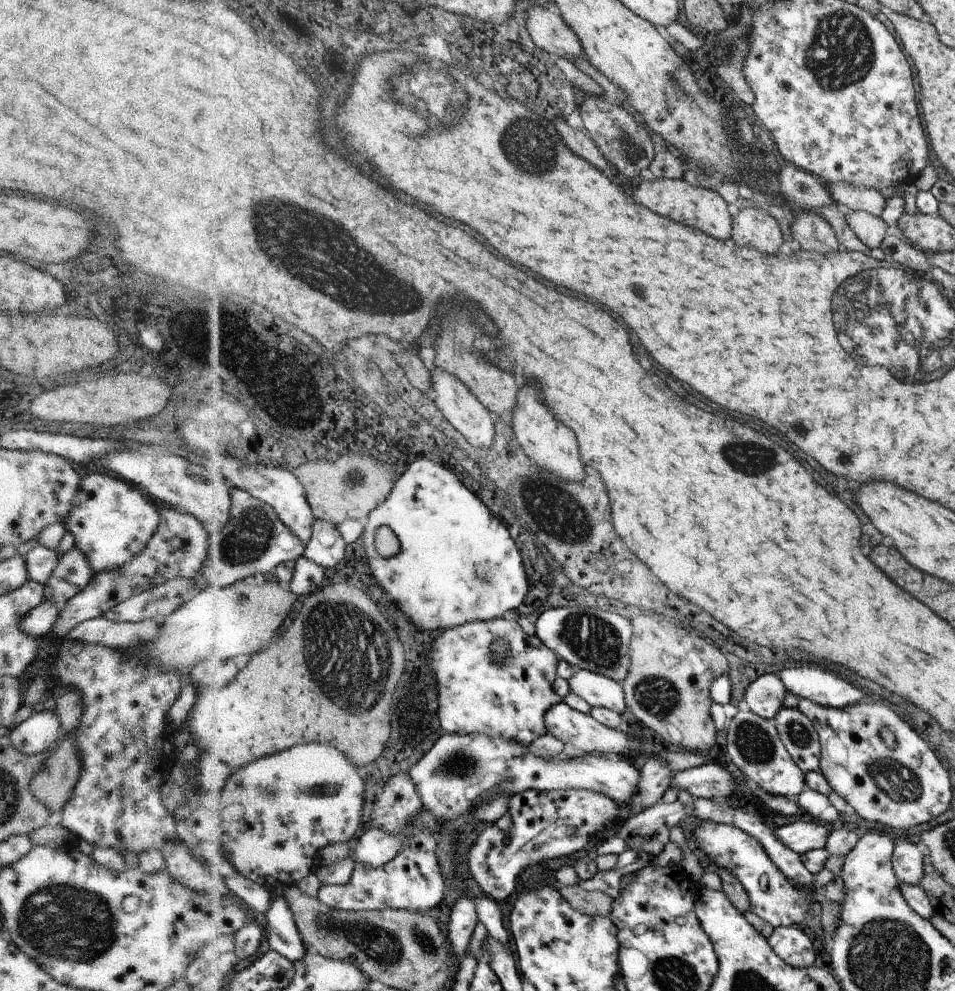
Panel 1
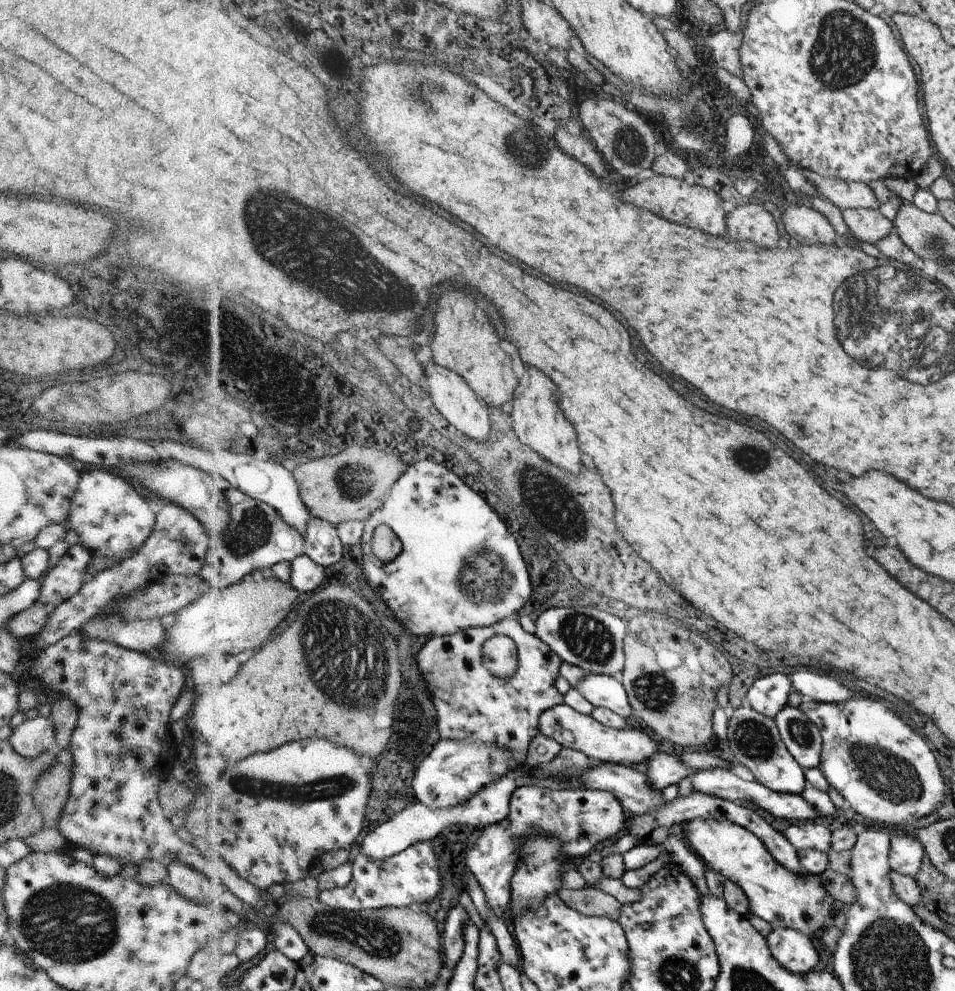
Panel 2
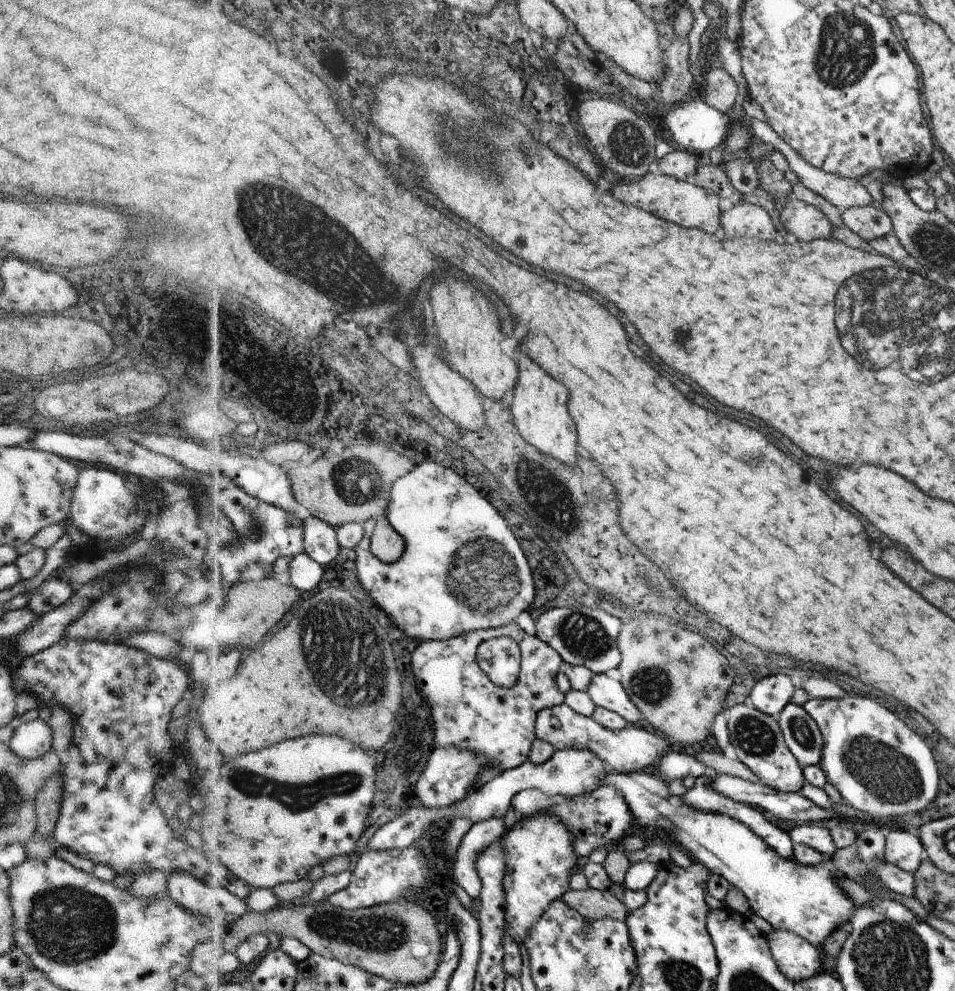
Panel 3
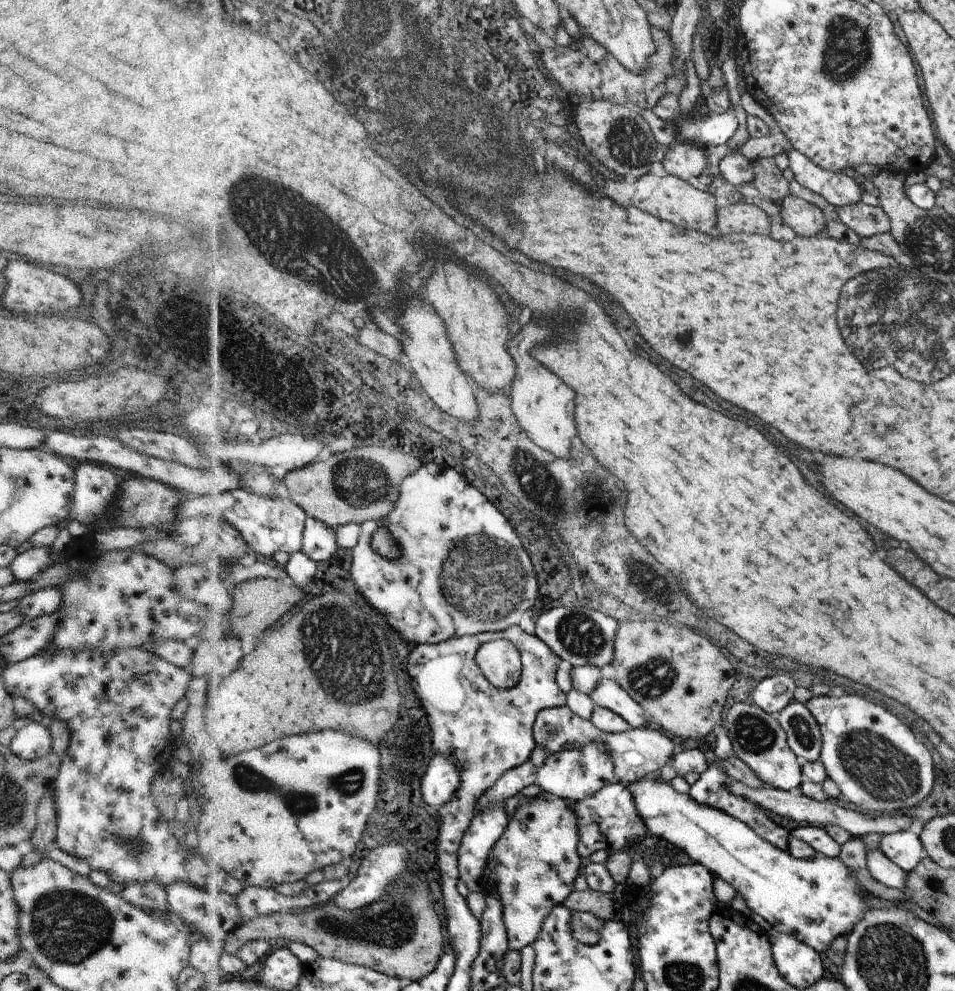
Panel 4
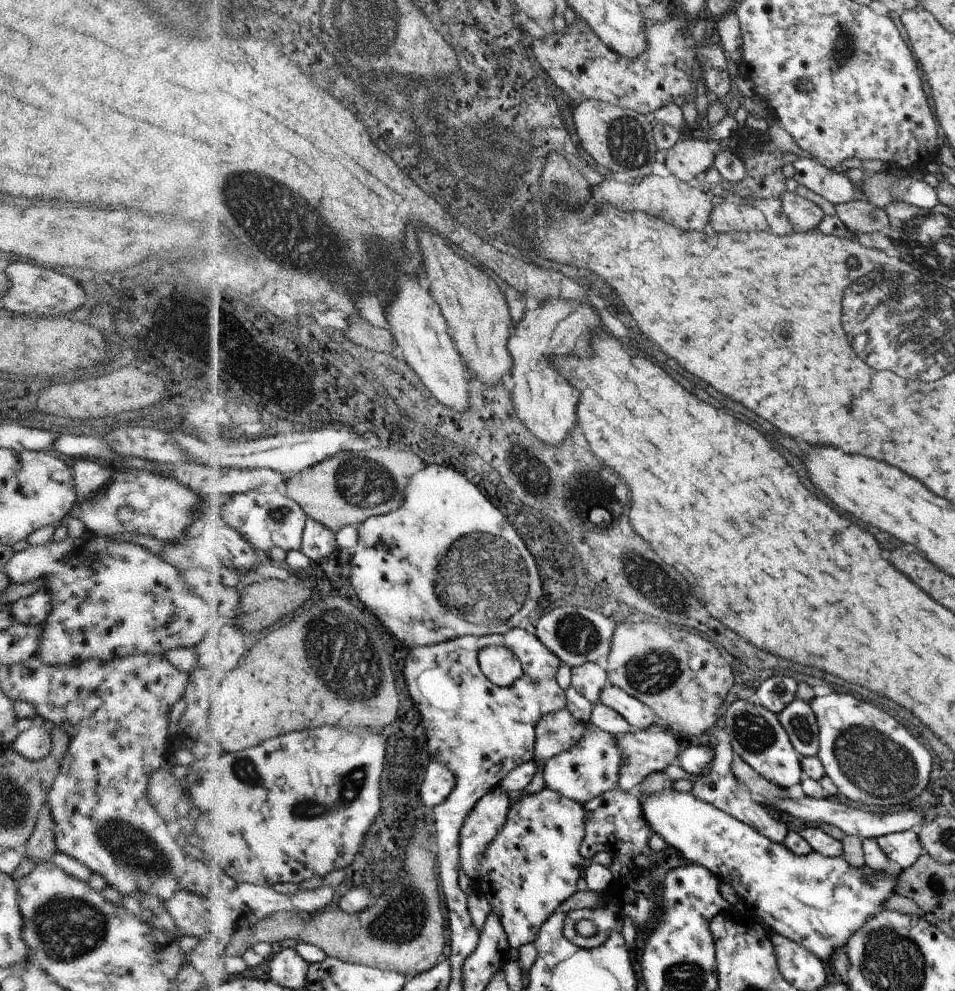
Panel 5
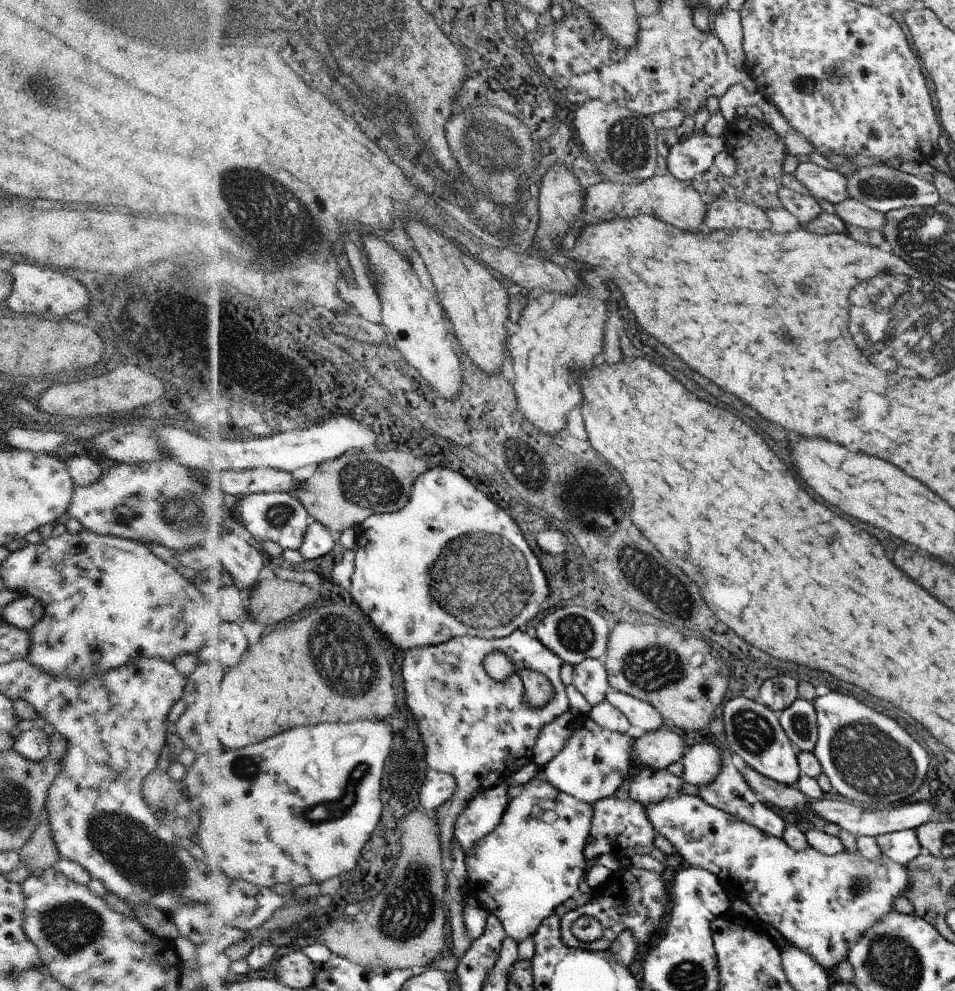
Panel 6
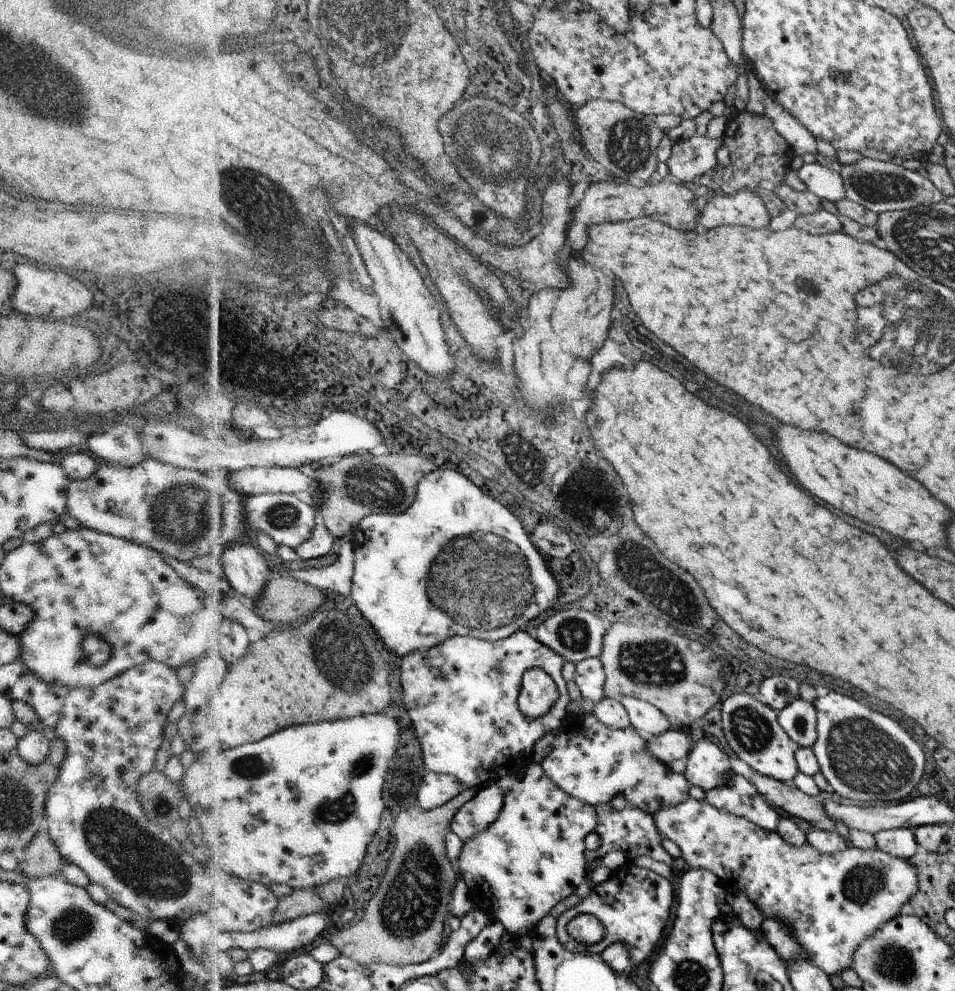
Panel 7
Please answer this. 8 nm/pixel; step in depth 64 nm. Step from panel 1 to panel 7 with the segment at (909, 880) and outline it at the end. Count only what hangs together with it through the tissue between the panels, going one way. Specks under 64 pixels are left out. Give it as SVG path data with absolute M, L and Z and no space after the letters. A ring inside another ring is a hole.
M913 829L882 830L874 834L874 840L878 849L902 860L908 860L916 854L917 842Z

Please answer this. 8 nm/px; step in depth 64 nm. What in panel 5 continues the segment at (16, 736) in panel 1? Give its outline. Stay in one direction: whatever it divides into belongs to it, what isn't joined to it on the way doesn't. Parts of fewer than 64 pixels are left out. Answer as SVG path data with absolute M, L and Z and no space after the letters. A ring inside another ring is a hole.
M33 725L21 732L10 747L28 760L42 760L49 755L51 749L51 732L42 726Z

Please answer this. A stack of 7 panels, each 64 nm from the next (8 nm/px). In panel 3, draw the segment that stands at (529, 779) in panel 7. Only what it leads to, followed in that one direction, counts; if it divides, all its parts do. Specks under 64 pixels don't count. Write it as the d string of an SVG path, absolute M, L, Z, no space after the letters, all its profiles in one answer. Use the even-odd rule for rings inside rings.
M540 812L517 818L514 826L501 837L506 872L502 878L506 906L505 931L516 944L522 944L530 934L534 922L542 918L554 901L570 890L570 876L578 862L574 850L574 834L570 834L564 816Z

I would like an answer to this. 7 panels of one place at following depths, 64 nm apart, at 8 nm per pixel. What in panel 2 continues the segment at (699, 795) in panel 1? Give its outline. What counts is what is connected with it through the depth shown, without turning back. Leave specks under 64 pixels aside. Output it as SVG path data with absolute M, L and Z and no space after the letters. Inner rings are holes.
M726 767L695 770L689 777L695 795L704 792L704 794L726 798L726 800L732 800L732 802L734 800L752 800L760 808L764 808L764 810L768 810L775 817L778 816L778 818L783 818L786 821L806 820L807 818L810 820L810 818L820 817L820 814L800 794L780 794L774 792L756 780L739 778L734 771Z

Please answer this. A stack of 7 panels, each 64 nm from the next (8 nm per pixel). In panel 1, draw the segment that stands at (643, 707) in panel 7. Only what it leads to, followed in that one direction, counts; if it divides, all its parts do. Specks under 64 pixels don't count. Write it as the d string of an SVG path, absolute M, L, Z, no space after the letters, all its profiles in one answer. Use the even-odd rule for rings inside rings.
M582 669L568 680L570 691L579 695L590 707L605 707L618 715L628 711L625 692L620 682Z

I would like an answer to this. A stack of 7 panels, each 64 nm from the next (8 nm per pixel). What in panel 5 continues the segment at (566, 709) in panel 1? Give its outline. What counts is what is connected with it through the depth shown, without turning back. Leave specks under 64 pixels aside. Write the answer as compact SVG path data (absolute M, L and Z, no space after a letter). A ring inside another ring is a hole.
M569 710L546 714L537 724L535 762L547 762L568 750L584 736L585 723L572 716ZM650 727L646 730L618 735L618 746L622 748L622 754L626 760L622 762L618 789L626 794L635 793L640 782L654 772L663 772L670 765L675 765L678 755L684 747L684 741L676 734L671 734L668 729Z

